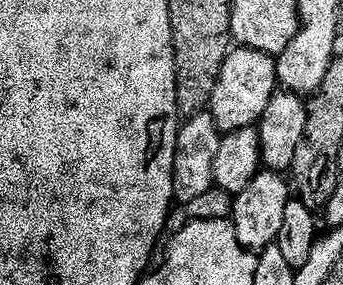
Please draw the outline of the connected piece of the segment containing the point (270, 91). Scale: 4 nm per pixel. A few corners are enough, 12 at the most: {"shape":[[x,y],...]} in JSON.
{"shape":[[237,47],[208,112],[222,134],[260,122],[278,89],[276,60]]}

